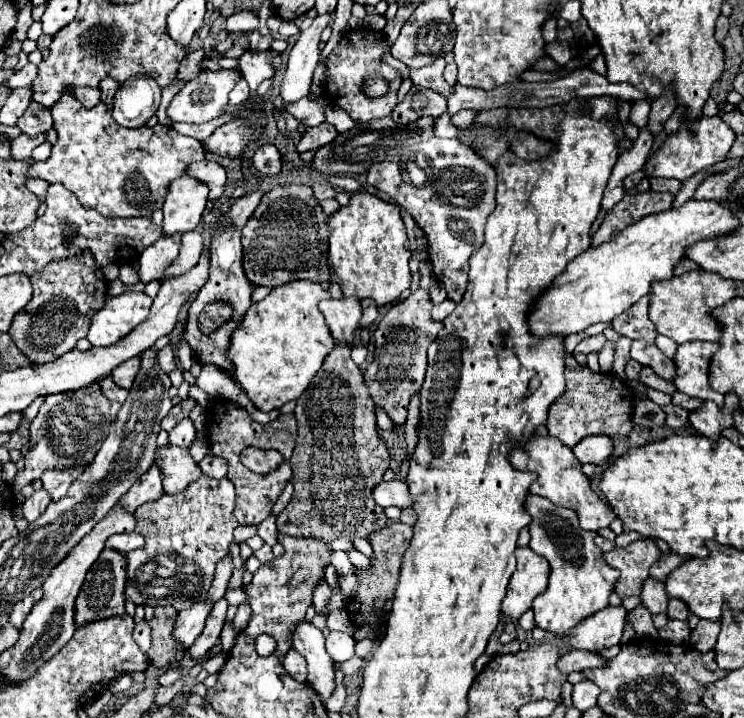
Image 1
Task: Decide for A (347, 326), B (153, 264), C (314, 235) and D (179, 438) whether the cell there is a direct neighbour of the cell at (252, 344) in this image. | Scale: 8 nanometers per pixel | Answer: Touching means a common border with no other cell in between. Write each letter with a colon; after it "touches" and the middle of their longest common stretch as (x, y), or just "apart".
A: touches (324, 318)
B: apart
C: touches (297, 279)
D: apart

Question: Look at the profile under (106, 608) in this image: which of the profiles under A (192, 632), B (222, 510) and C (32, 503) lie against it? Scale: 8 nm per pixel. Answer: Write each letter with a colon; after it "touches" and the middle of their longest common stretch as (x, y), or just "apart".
A: apart
B: touches (126, 576)
C: apart

